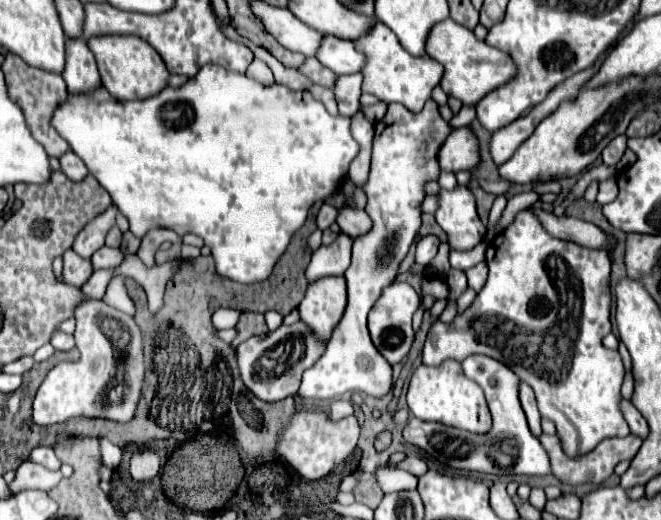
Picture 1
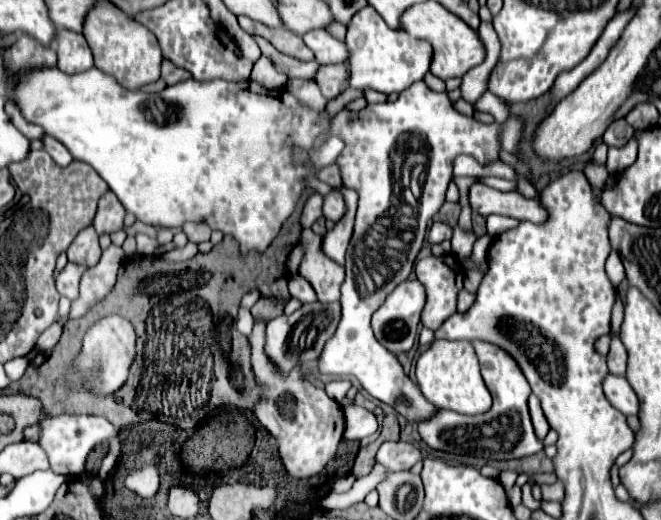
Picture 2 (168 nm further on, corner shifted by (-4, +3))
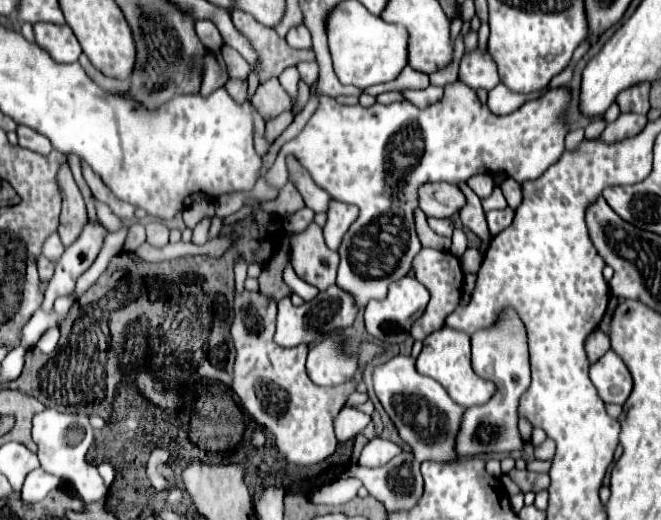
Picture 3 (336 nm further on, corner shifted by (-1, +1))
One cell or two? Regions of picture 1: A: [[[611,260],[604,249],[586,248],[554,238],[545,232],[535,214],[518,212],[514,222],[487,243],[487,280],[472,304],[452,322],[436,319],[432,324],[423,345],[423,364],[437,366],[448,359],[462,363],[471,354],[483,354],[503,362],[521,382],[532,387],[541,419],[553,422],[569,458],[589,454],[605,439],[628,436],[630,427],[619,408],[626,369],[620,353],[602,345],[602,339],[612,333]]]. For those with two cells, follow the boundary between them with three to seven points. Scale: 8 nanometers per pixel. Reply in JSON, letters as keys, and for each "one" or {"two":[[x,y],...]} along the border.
{"A":"one"}

